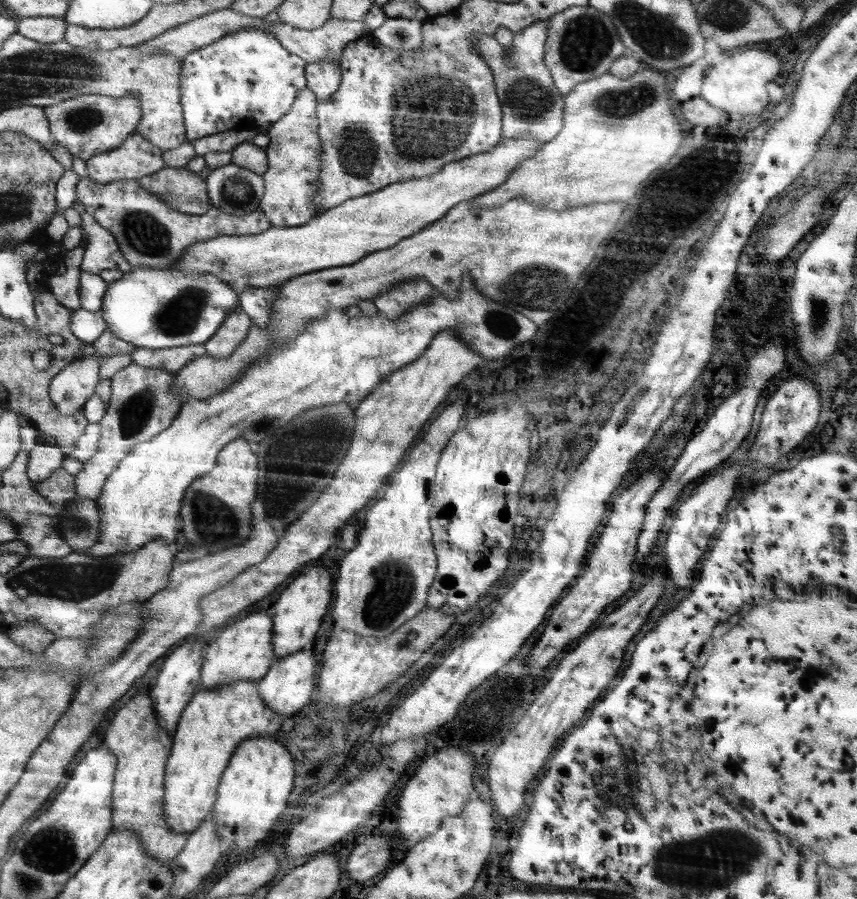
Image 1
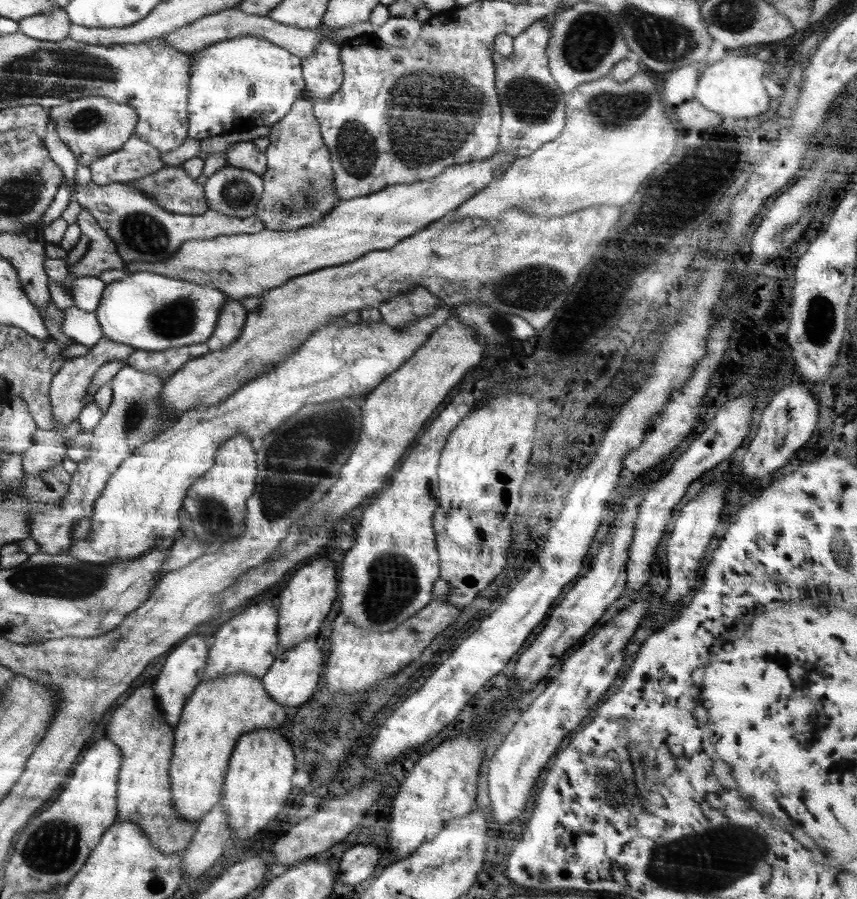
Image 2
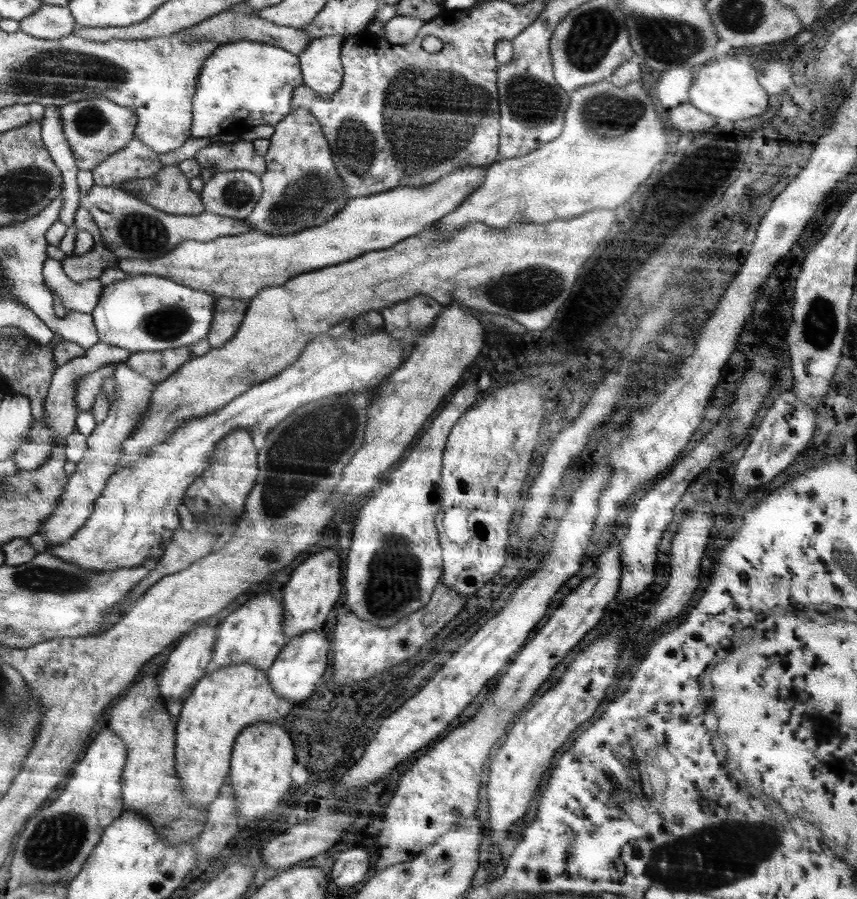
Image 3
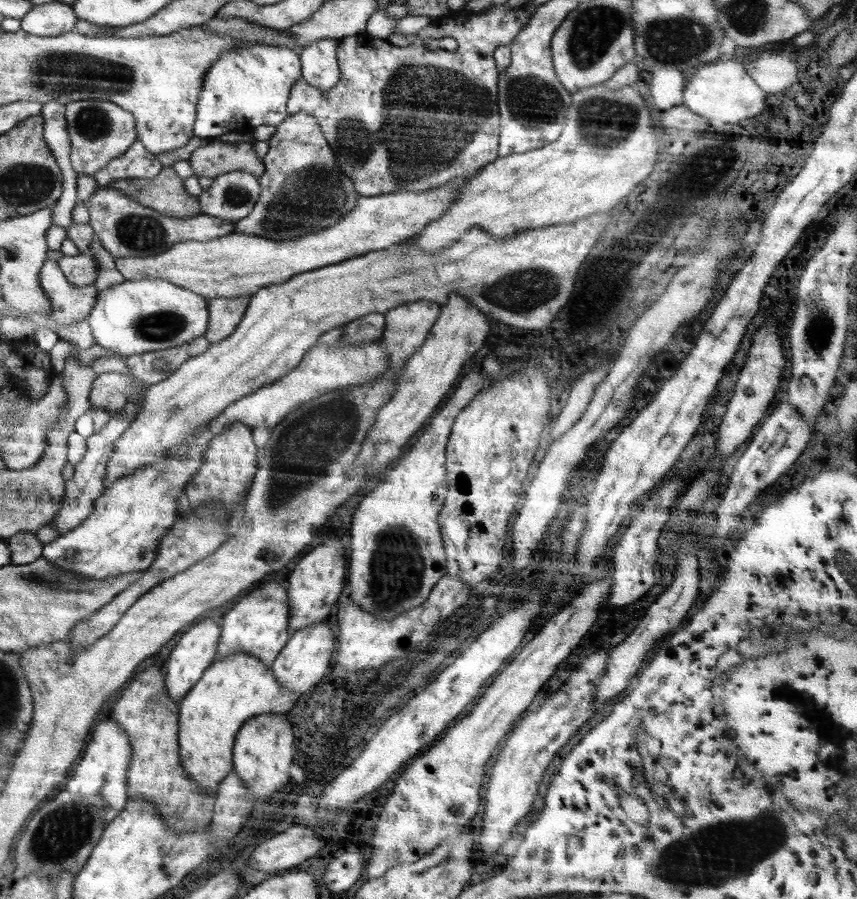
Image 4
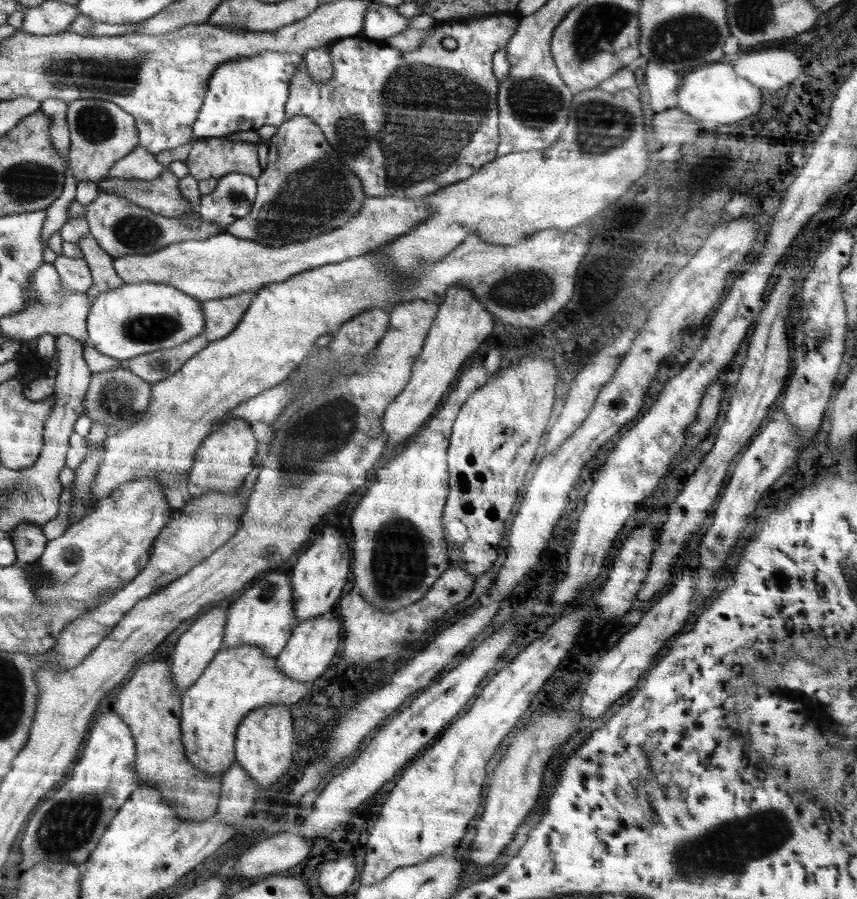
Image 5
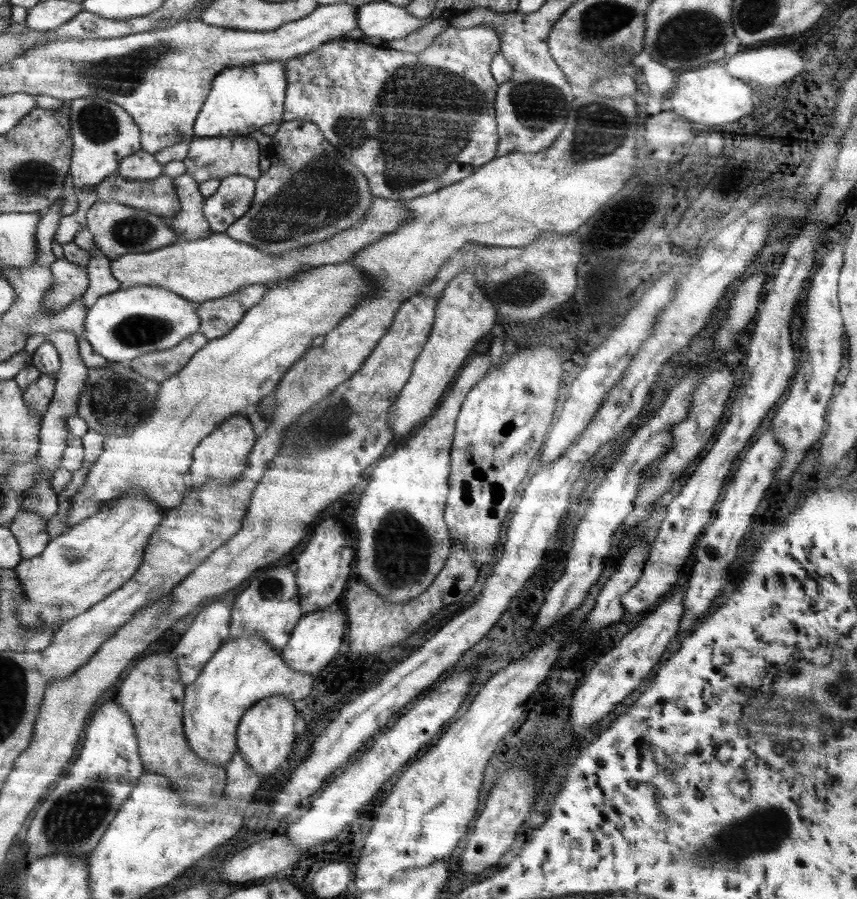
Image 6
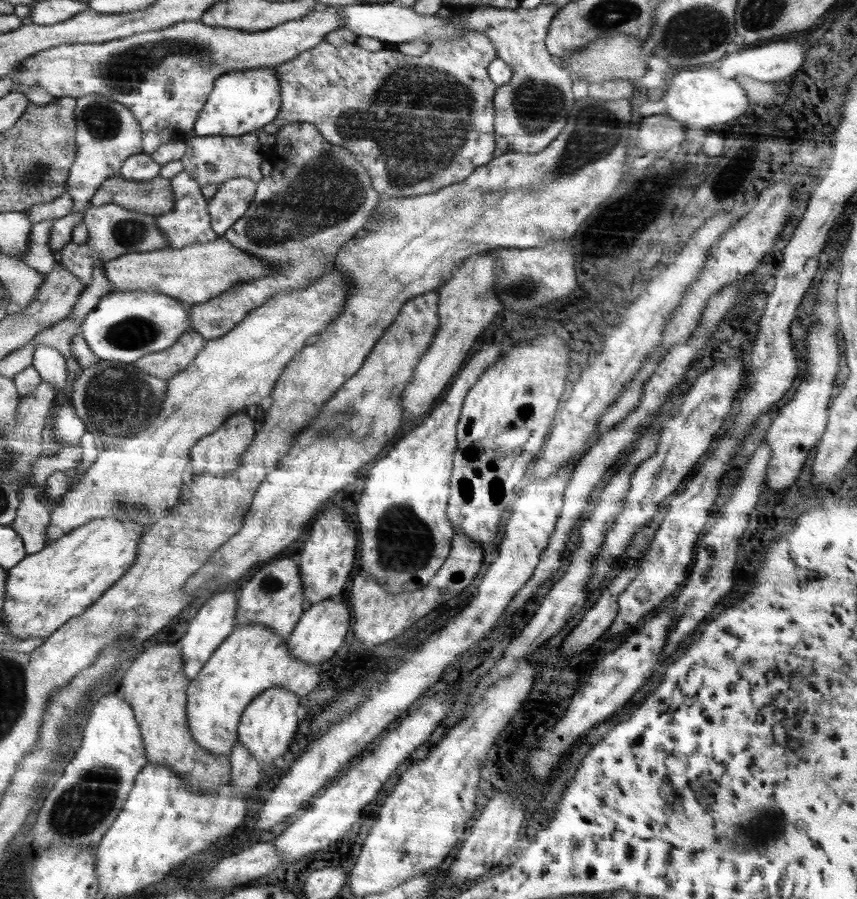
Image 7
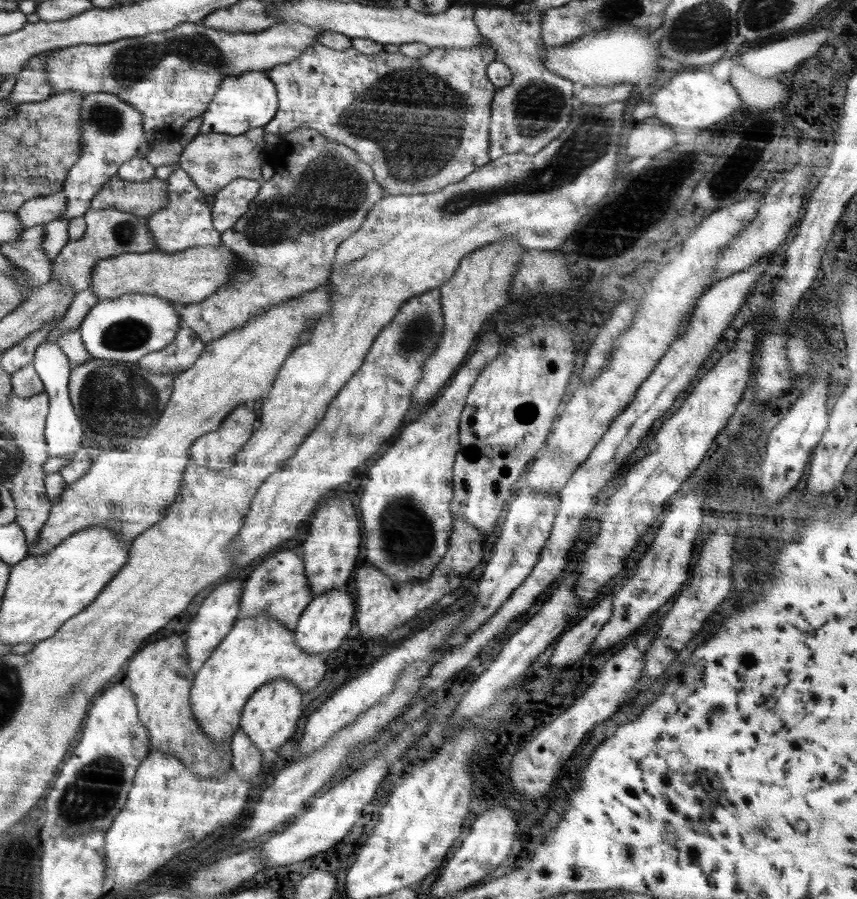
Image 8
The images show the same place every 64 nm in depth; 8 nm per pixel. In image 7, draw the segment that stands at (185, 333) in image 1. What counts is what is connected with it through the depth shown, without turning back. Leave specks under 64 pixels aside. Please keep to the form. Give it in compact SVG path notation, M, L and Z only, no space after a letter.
M151 290L110 292L86 315L79 332L98 358L130 364L150 355L151 352L166 350L184 331L193 329L188 314L189 308L190 305L163 292Z

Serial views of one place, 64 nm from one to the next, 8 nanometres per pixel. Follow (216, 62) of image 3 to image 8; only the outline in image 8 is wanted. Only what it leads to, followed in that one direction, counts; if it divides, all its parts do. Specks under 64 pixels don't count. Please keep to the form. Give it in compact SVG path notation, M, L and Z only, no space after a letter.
M263 71L227 76L213 95L208 108L201 114L203 121L199 134L239 136L250 129L266 126L276 116L278 101L276 85Z

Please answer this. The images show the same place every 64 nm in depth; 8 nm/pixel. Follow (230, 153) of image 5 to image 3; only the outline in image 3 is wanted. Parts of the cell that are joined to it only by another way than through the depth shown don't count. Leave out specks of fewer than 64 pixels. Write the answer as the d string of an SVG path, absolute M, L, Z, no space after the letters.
M253 142L211 143L202 148L194 159L200 169L212 169L211 175L232 170L247 171L258 177L266 172L265 157L256 154Z

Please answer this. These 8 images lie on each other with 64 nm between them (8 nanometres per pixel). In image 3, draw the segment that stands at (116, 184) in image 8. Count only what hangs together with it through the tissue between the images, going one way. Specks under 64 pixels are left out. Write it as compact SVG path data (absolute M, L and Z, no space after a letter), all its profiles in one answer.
M164 166L156 175L120 183L122 189L168 215L198 215L205 212L200 192L190 188L177 166Z

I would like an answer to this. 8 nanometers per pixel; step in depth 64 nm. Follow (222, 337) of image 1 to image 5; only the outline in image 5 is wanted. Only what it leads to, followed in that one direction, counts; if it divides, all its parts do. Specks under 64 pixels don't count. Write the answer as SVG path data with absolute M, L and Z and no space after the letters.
M246 291L234 296L203 301L201 307L205 323L202 334L209 342L228 336L228 333L236 328L256 295L256 291Z

